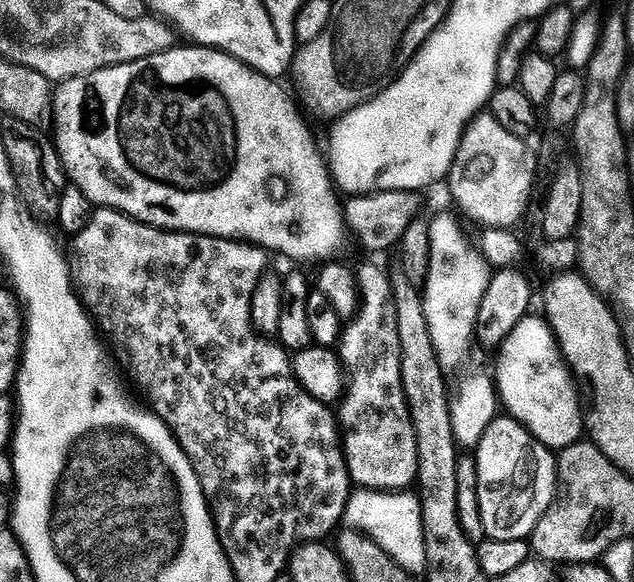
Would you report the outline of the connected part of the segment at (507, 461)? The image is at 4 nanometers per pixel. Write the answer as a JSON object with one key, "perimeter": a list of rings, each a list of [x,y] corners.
{"perimeter":[[[497,418],[487,426],[486,435],[476,447],[478,465],[478,504],[485,535],[492,540],[526,540],[550,508],[550,495],[556,491],[556,456],[551,449],[539,446],[534,435],[520,421]]]}

